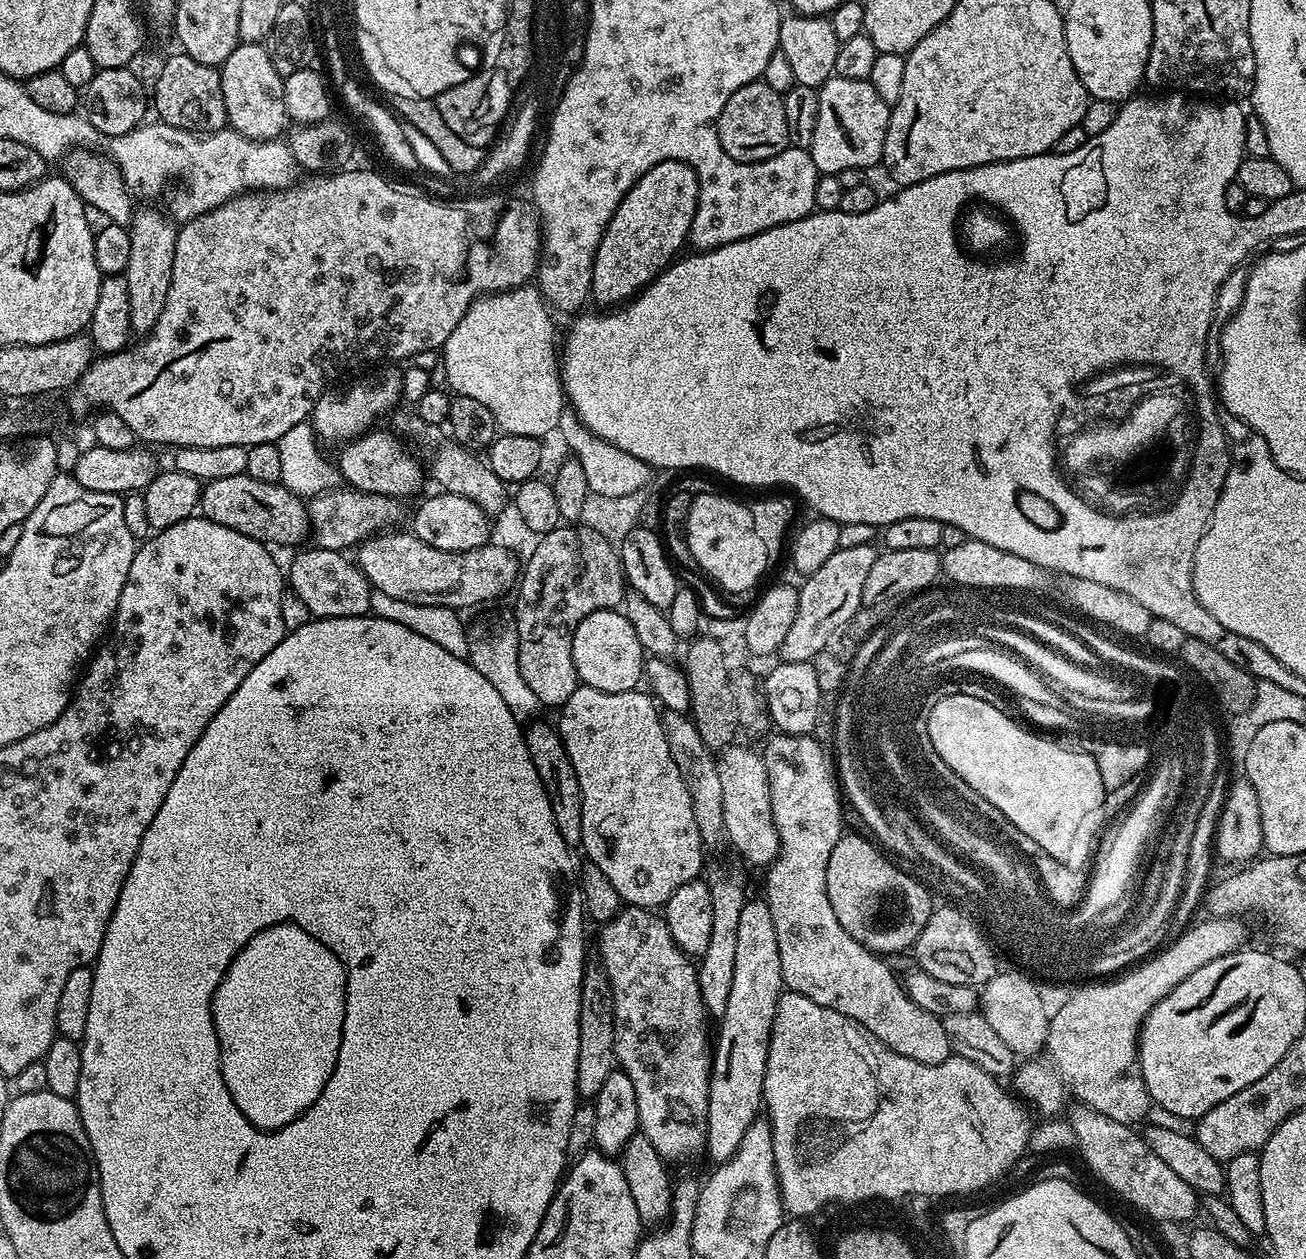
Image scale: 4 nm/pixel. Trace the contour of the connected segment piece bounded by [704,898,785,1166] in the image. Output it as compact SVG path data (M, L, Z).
M745 899L742 906L730 1002L726 1002L726 1014L718 1021L720 1033L714 1036L704 1147L706 1156L716 1166L731 1158L734 1150L738 1150L738 1142L742 1142L746 1130L750 1130L752 1123L761 1115L770 1030L774 1026L778 998L785 991L782 962L778 954L778 934L774 934L774 918L770 918L767 899L759 899Z

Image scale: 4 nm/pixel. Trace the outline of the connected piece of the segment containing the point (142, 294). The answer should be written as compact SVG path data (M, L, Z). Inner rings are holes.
M133 211L130 234L130 266L122 275L126 278L126 290L130 298L130 326L133 333L147 334L156 325L158 314L166 304L166 294L170 294L170 278L174 270L174 246L177 225L167 220L160 212Z

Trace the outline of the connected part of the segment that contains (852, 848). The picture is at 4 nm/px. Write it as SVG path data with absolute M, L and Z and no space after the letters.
M841 835L834 850L830 850L830 862L826 866L826 894L830 898L830 906L834 906L838 922L842 922L842 930L846 930L850 938L877 954L907 953L932 917L934 903L932 904L931 894L914 877L907 876L887 859L891 860L867 835Z

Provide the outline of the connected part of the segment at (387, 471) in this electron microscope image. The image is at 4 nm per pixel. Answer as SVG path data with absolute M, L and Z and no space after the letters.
M369 430L354 440L349 440L339 449L338 467L343 483L358 492L382 494L405 498L412 496L420 488L426 472L410 453L404 449L405 441L395 431L376 432Z

